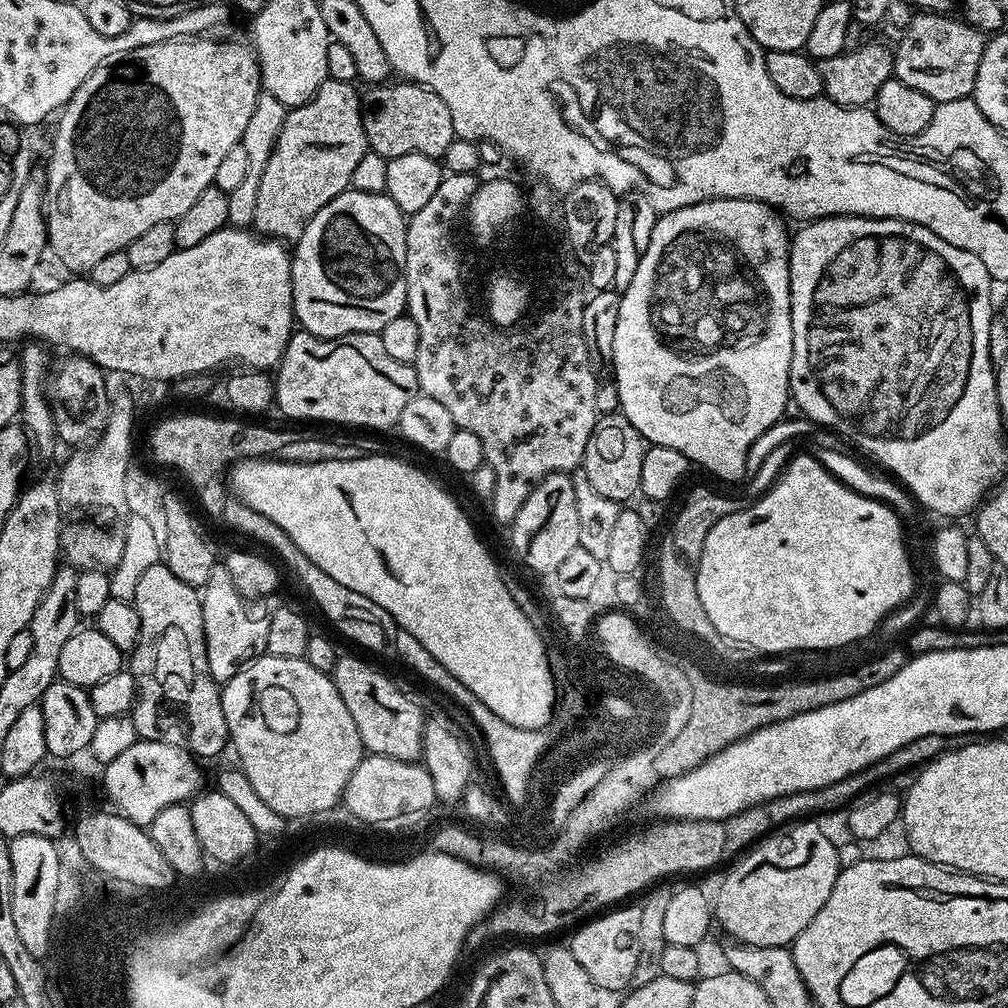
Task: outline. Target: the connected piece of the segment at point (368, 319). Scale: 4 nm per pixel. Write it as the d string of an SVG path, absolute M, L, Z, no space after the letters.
M351 190L338 194L306 226L306 230L300 235L299 240L295 241L292 258L292 311L294 320L303 331L314 334L318 338L333 340L339 336L345 336L351 332L375 332L379 333L386 326L386 322L394 318L405 315L408 295L406 294L406 223L405 213L401 212L400 207L392 201L384 192L378 194L366 194L365 192L353 192Z

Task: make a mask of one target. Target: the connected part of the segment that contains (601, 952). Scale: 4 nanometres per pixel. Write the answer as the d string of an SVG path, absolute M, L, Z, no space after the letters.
M628 906L605 911L587 922L581 923L571 933L573 936L570 947L574 958L578 958L578 963L585 968L586 974L590 974L590 978L595 982L597 988L605 993L620 991L623 993L633 983L634 970L638 961L640 909L636 906L624 907Z

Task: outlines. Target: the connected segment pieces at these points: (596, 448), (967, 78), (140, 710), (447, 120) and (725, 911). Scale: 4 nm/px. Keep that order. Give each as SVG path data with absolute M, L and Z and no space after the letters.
M613 410L609 416L601 415L590 434L590 442L586 442L586 454L582 470L590 486L603 494L605 498L628 502L633 495L639 493L642 482L642 458L646 441L638 430L619 411Z
M917 11L913 16L916 17L909 22L900 45L894 48L895 79L914 86L914 90L922 90L937 104L969 99L978 78L978 64L982 62L985 33L941 12Z
M161 562L150 566L139 578L132 603L139 616L140 626L136 644L130 653L130 671L136 683L136 702L132 705L130 715L137 737L142 740L159 740L164 733L167 739L179 741L193 757L201 761L218 755L224 747L229 747L230 737L226 714L222 710L222 688L214 682L214 678L210 678L206 662L206 638L199 591L175 577L167 564Z
M385 82L367 89L362 96L360 113L364 116L364 133L368 147L390 161L402 154L426 154L443 157L446 146L456 136L450 110L438 94L411 82Z
M796 822L783 830L773 831L759 841L732 869L724 872L722 892L714 905L714 920L724 927L724 932L737 944L750 946L791 946L810 926L814 914L826 906L830 890L840 876L842 861L836 853L836 844L816 825L816 822Z

